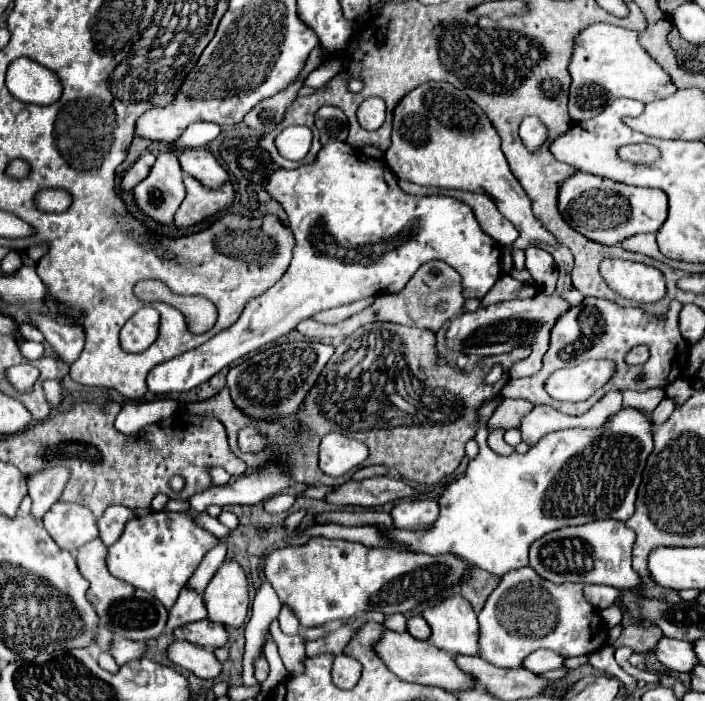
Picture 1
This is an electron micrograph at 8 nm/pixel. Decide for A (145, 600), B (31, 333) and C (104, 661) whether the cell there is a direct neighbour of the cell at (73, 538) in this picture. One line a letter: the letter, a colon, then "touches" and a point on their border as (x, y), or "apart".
A: touches (86, 543)
B: apart
C: apart

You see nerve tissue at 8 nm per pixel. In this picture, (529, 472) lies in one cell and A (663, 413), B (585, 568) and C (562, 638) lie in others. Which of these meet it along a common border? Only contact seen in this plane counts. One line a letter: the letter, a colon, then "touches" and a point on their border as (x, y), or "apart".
A: touches (650, 421)
B: touches (568, 526)
C: touches (514, 569)

